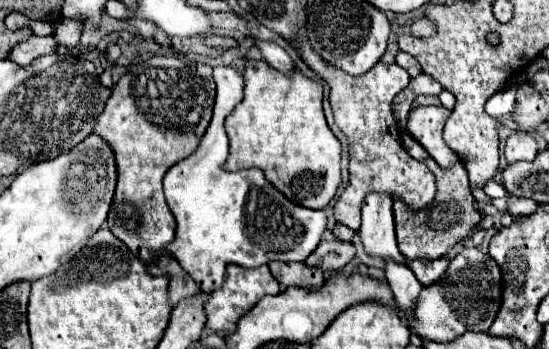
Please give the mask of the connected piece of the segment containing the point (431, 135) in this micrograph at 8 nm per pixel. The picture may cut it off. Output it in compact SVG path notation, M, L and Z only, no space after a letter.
M418 106L412 108L406 122L406 132L440 164L452 166L458 156L443 139L443 128L451 114L444 106Z

